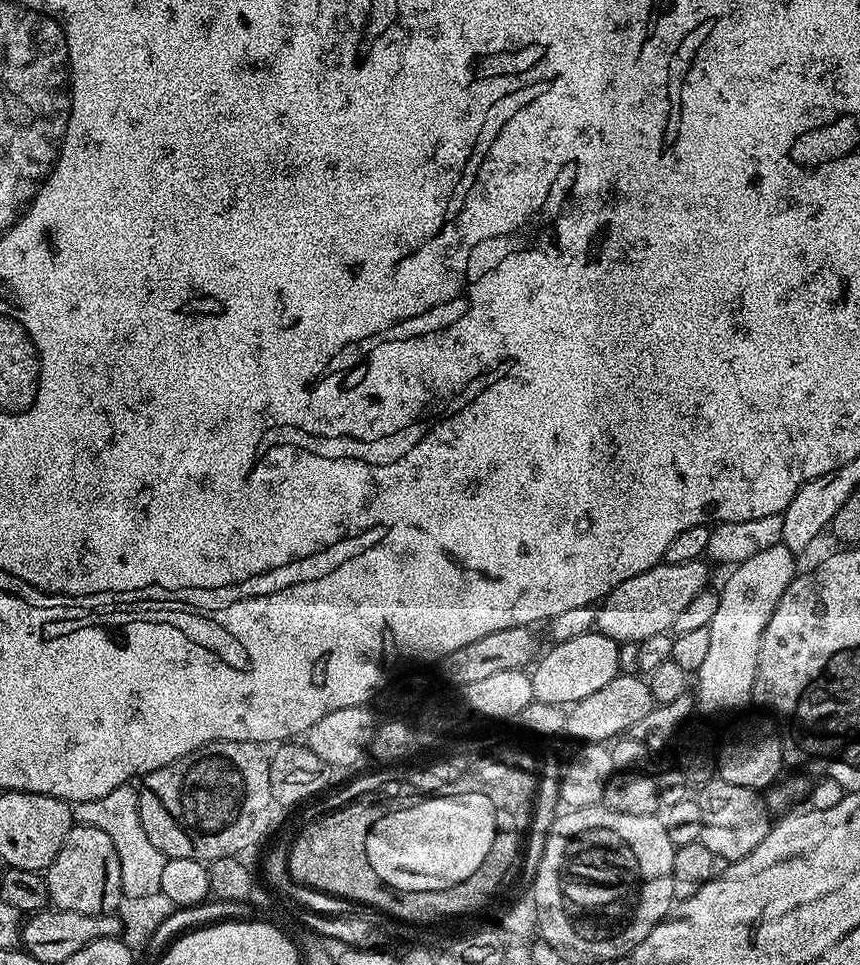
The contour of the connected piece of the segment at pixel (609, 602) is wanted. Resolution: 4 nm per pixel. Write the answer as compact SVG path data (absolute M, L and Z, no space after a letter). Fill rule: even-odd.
M703 559L681 564L661 562L634 578L626 578L626 582L619 584L596 608L595 631L621 644L639 644L653 634L668 632L674 626L678 614L682 614L682 610L694 602L699 592L709 587L707 566Z

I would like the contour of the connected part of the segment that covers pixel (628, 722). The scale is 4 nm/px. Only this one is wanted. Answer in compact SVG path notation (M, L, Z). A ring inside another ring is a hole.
M619 675L615 676L611 682L602 686L602 690L597 690L594 694L589 694L587 698L582 698L582 702L571 705L567 709L568 726L567 735L572 735L574 739L580 740L584 744L603 744L611 742L625 734L631 733L632 728L654 706L650 686L643 675L635 676Z

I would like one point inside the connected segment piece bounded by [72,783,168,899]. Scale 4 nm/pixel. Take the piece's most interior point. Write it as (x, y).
(117, 814)

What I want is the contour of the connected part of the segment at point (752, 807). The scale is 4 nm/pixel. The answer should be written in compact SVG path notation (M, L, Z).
M709 778L699 785L700 793L694 799L702 810L702 834L700 843L710 850L710 854L718 854L730 861L741 860L766 838L772 829L774 817L768 811L768 801L757 789L746 786L734 786L734 782L726 782L719 778Z

